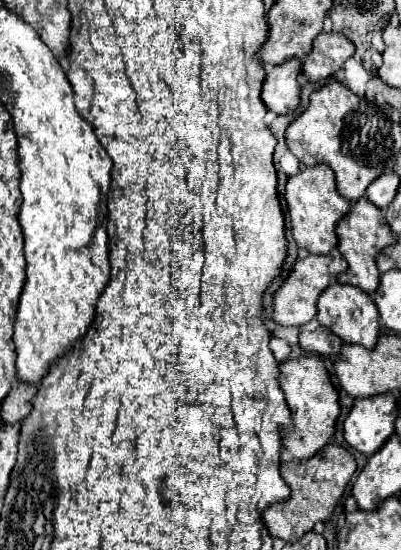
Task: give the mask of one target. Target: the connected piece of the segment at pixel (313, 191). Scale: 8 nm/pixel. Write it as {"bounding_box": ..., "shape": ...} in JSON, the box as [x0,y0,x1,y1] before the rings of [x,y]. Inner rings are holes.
{"bounding_box":[285,164,351,254],"shape":[[[325,164],[303,168],[297,176],[287,180],[285,202],[289,206],[291,232],[297,246],[305,248],[311,254],[329,254],[337,246],[335,226],[351,210],[351,204],[337,192],[333,170]]]}

